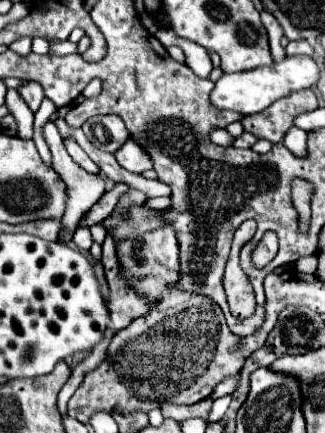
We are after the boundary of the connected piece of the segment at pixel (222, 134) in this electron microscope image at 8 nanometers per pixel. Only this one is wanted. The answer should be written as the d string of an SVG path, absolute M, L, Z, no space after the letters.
M216 129L210 133L210 141L216 145L232 145L234 137L226 129Z

